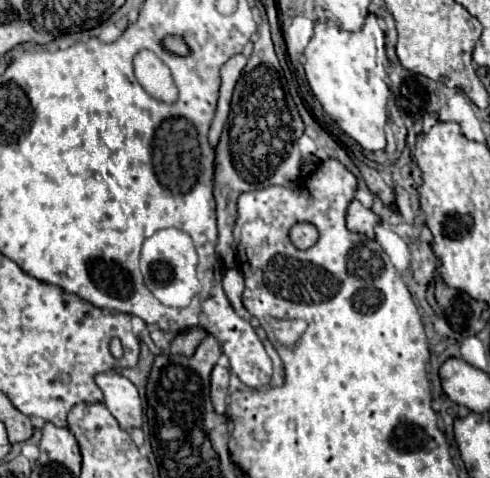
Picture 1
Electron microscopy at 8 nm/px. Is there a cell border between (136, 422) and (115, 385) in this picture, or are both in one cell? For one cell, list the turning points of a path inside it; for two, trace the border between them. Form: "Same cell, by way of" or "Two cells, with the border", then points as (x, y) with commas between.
Same cell, by way of (129, 420)

